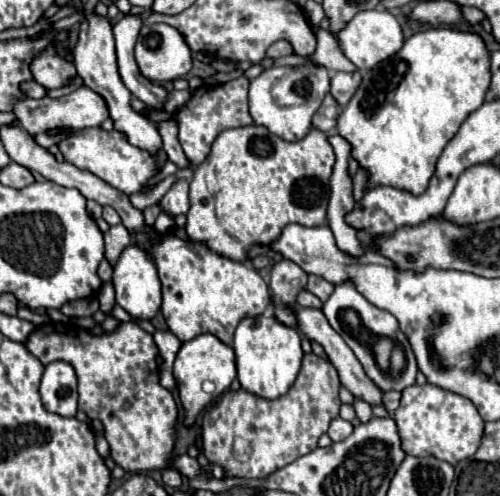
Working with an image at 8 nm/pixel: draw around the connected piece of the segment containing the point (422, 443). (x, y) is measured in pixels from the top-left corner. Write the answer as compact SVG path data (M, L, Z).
M414 384L402 390L400 408L396 410L394 420L402 436L404 452L420 458L434 456L450 464L458 464L460 460L472 456L480 446L480 438L484 434L484 420L468 398L432 384Z

